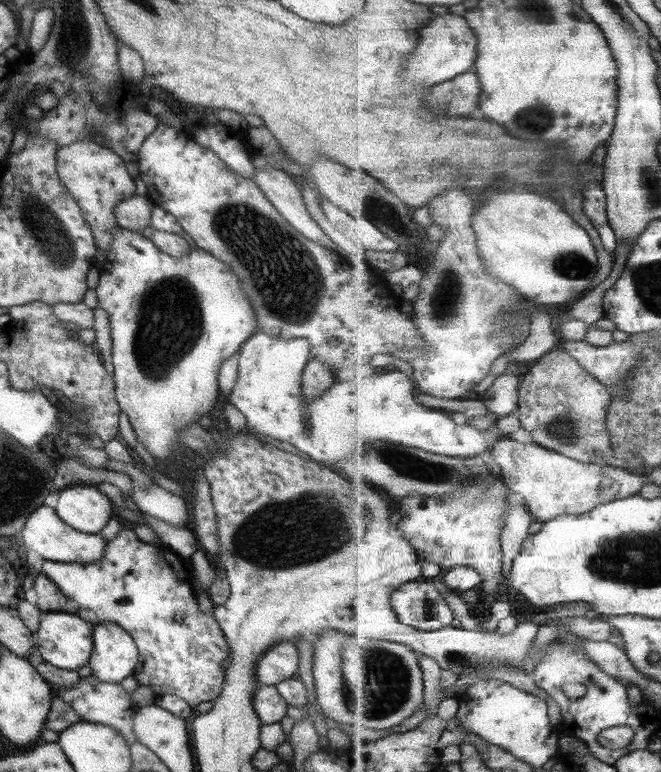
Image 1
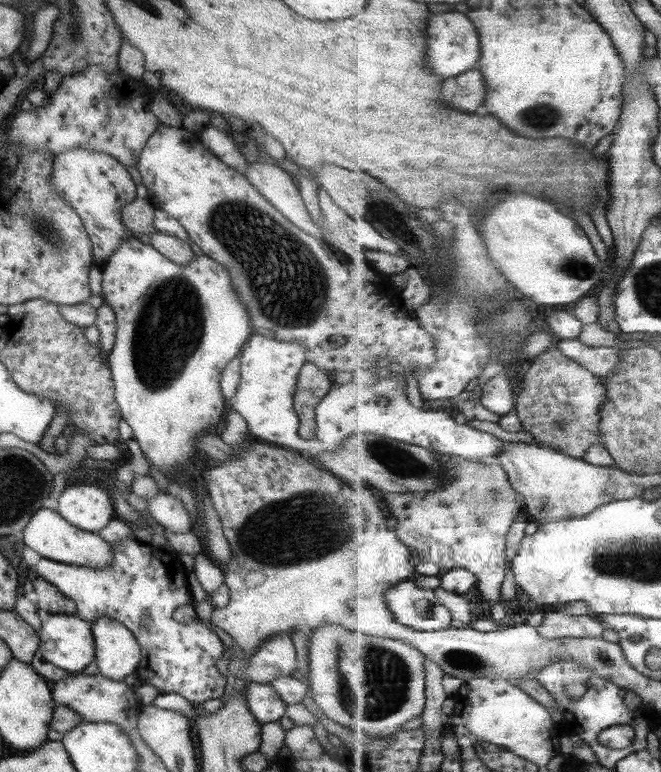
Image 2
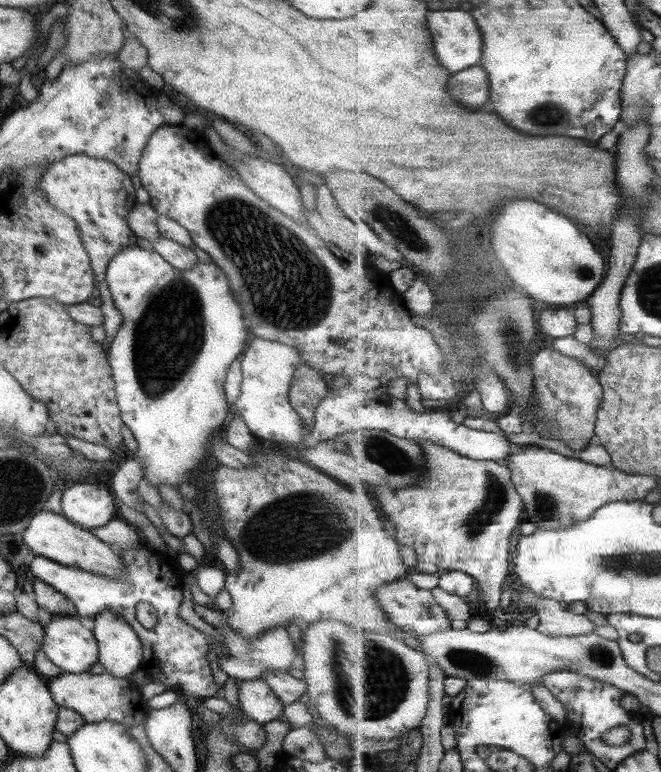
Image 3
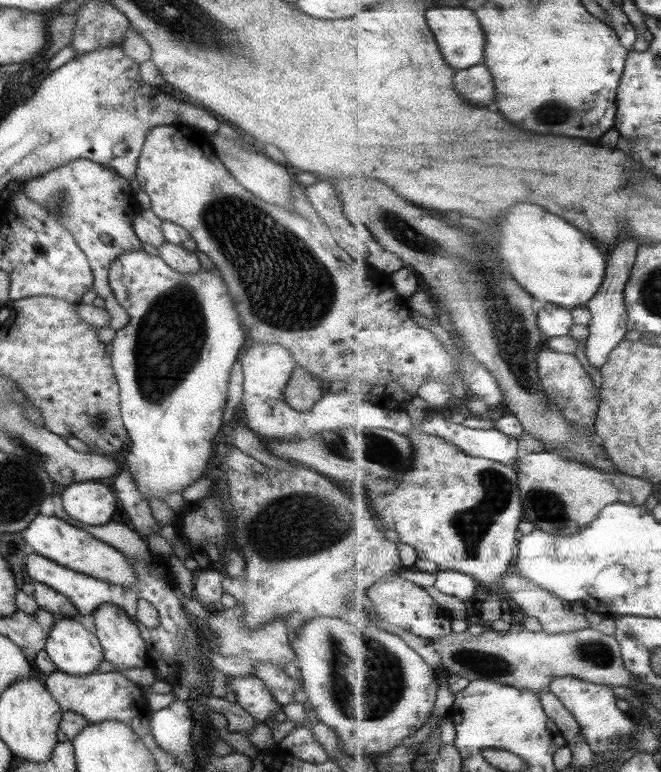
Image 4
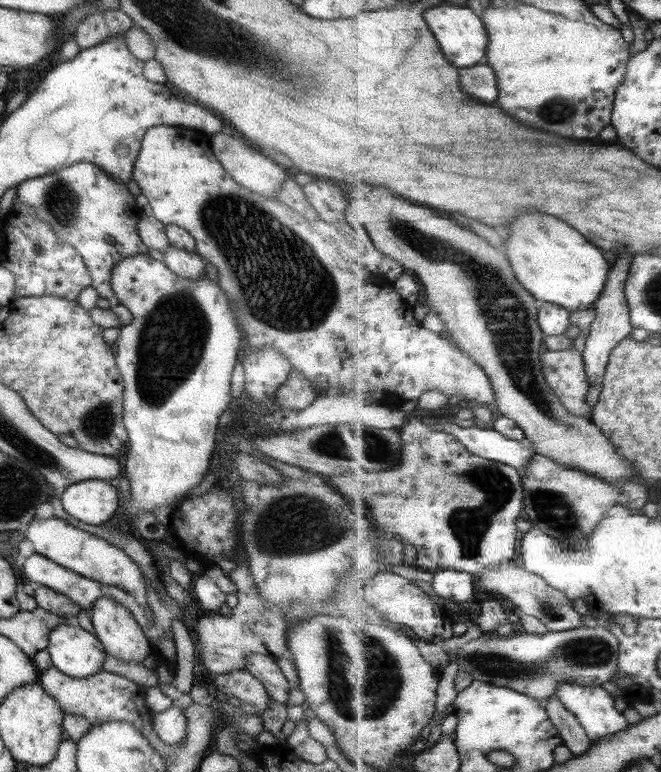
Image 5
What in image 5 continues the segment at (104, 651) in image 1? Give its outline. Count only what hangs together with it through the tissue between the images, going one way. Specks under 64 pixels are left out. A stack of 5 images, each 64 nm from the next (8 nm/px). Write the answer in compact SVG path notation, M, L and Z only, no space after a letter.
M103 596L91 604L89 611L91 612L90 622L94 627L94 635L102 644L107 656L113 656L115 660L121 660L121 662L135 662L135 664L141 665L145 656L152 653L150 642L143 634L139 624L135 622L133 614L125 606L121 606L113 598Z

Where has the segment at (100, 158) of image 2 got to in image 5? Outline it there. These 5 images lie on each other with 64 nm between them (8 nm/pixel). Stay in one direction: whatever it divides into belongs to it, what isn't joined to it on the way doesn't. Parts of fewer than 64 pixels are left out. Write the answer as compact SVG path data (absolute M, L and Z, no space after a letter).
M81 161L15 185L15 202L13 202L13 205L15 203L19 205L19 209L23 209L23 207L33 209L37 219L51 225L57 239L63 239L65 243L69 243L77 251L90 273L92 281L90 287L94 288L100 298L109 301L109 310L113 314L117 314L117 318L119 318L119 328L130 324L131 312L119 304L110 287L111 269L115 262L127 256L147 255L148 248L141 242L137 234L137 219L142 213L135 205L135 197L129 193L127 185L121 183L121 181L113 181L107 175L107 172L99 169L95 164Z

